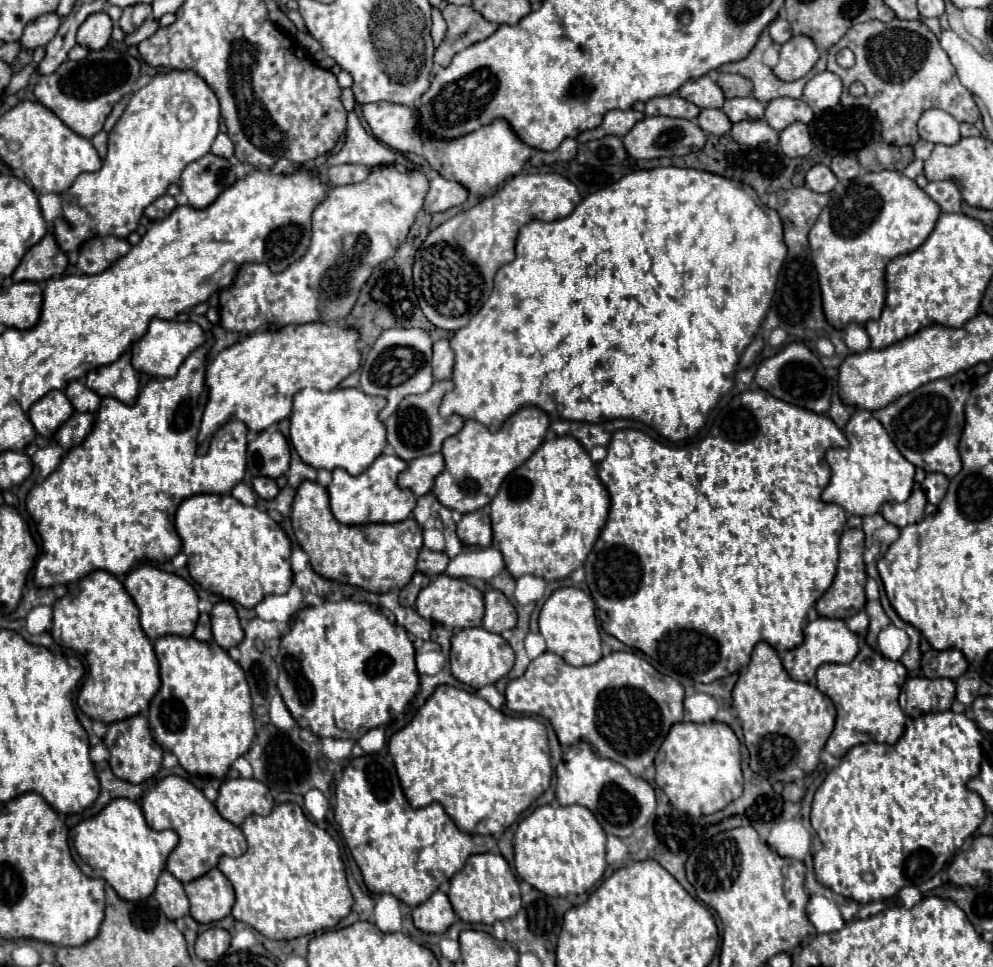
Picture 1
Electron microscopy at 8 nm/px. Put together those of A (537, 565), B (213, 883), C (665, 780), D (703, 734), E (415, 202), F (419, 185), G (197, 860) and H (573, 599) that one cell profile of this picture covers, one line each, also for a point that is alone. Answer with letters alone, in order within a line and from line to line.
A
B
C D
E F
G
H

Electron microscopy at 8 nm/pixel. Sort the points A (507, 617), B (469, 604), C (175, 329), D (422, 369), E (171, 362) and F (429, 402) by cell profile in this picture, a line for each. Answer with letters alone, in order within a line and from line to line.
A
B
C E
D
F

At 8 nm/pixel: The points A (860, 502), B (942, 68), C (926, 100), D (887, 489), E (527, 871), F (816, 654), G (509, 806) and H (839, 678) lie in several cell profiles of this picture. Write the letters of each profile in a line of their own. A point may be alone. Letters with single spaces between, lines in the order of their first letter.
A D
B C
E
F
G
H

